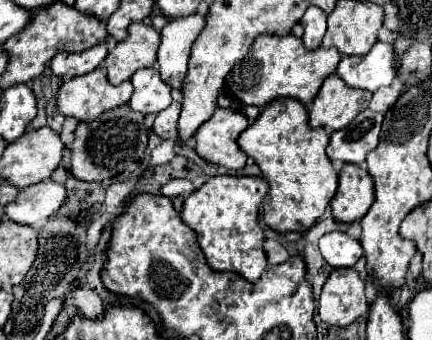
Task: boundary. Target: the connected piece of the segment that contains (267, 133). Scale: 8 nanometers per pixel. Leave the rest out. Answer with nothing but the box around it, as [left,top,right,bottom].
[238,99,338,233]

